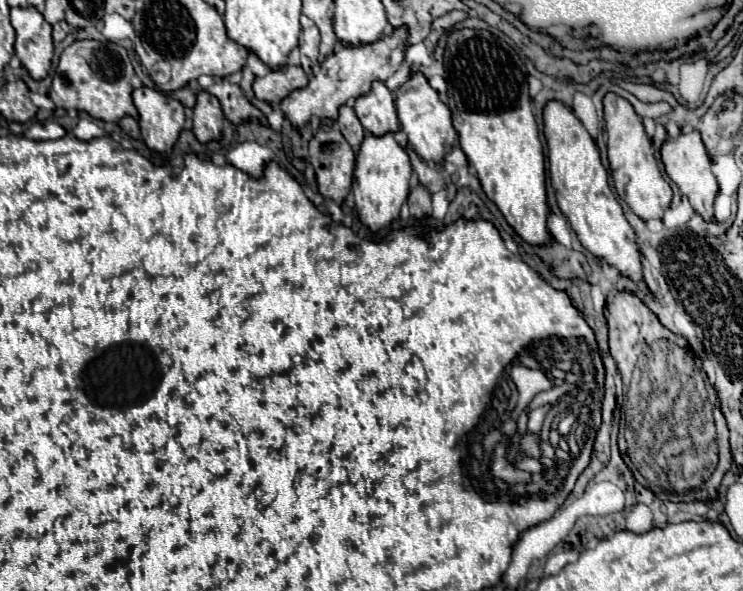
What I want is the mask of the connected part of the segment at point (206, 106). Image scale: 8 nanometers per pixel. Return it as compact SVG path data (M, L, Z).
M200 91L196 97L196 107L194 107L194 135L200 143L210 143L210 141L220 141L222 139L222 109L216 97L212 97L206 91Z

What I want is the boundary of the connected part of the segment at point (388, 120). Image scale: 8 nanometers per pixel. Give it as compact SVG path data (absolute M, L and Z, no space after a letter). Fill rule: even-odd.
M376 81L376 85L372 85L368 95L356 99L354 111L360 119L366 135L382 137L386 133L400 131L394 97L382 81Z

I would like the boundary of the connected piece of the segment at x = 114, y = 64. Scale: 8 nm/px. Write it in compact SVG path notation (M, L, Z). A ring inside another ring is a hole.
M76 41L60 55L56 75L50 87L50 99L56 107L86 111L94 119L118 123L124 117L138 119L138 111L132 103L132 77L134 69L126 55L126 49L110 41Z

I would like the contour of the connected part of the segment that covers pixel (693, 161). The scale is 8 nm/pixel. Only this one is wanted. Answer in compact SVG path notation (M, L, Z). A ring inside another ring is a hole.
M696 131L692 133L680 133L678 139L668 137L662 145L662 163L666 167L668 177L678 185L680 193L688 197L692 209L704 219L714 221L714 199L718 195L718 183L712 173L712 163L708 153L704 153L704 143Z

